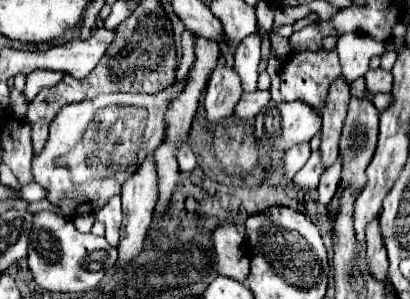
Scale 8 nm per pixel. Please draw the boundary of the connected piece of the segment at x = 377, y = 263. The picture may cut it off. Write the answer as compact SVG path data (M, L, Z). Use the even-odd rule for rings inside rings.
M378 217L376 221L368 223L368 231L366 231L366 245L368 245L368 267L372 271L372 275L380 281L384 281L384 275L388 273L388 257L386 257L386 249L384 249L384 239L380 233L380 223Z

